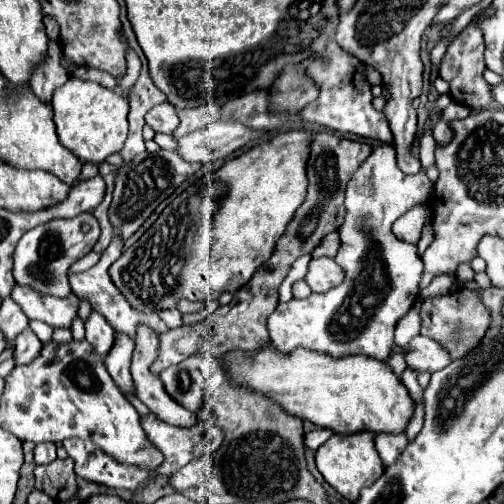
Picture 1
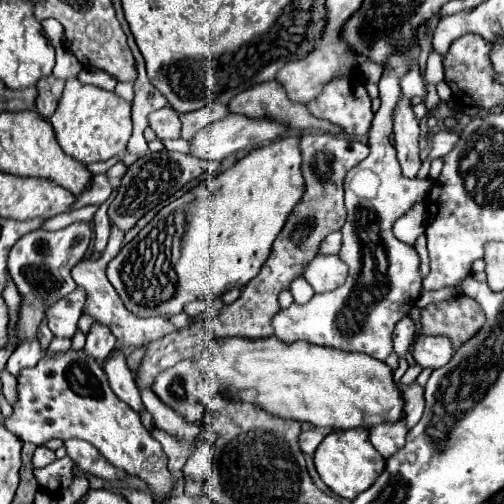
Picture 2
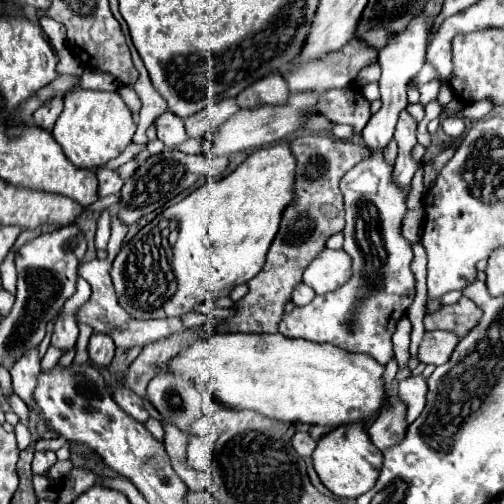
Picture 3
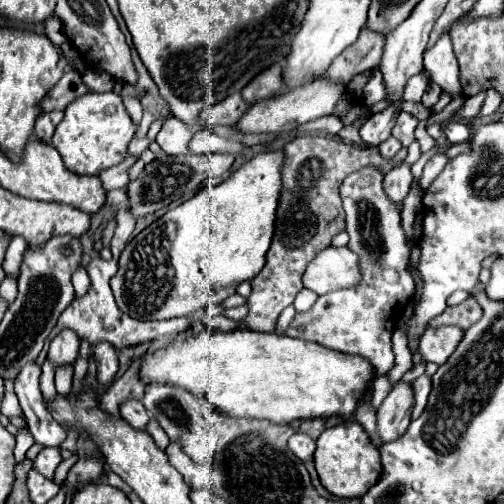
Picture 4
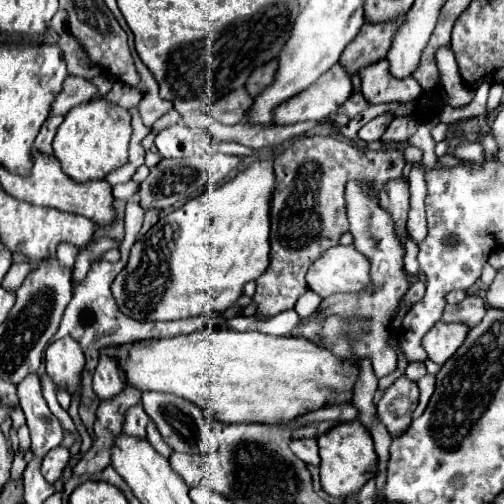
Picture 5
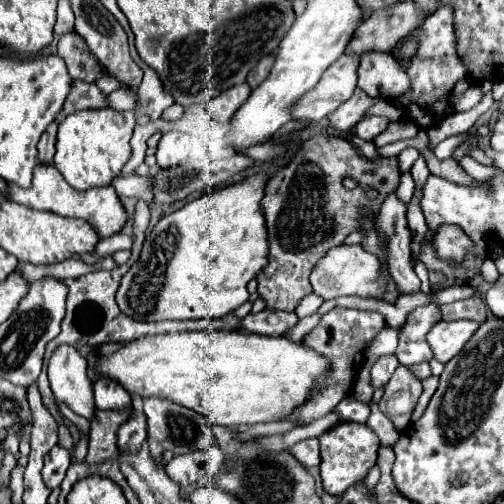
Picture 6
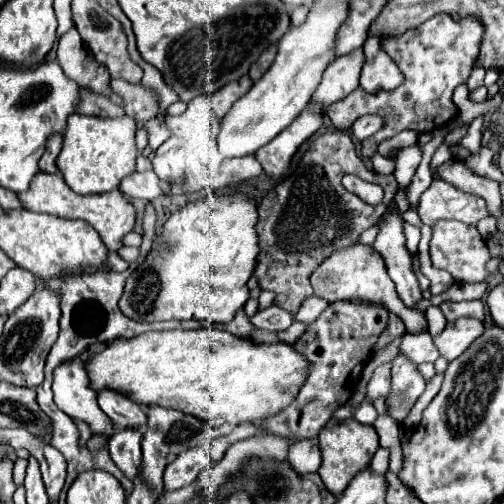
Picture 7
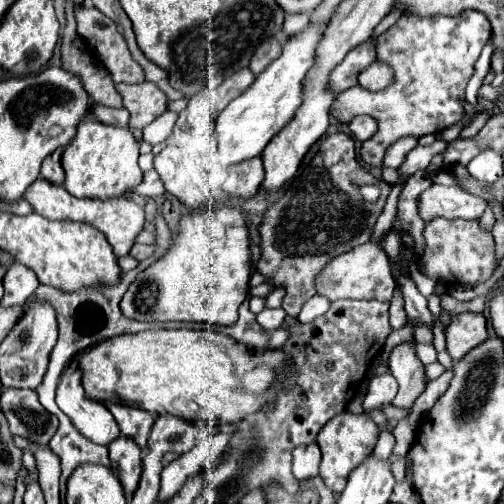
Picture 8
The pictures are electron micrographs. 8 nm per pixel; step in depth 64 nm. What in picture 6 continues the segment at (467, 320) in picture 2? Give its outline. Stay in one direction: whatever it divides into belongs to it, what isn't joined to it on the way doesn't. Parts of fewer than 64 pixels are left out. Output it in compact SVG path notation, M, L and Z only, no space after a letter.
M474 296L474 298L468 298L468 300L460 300L460 302L454 302L454 304L444 304L444 306L440 306L440 310L442 310L442 318L446 322L460 320L460 318L484 322L488 311L480 296Z

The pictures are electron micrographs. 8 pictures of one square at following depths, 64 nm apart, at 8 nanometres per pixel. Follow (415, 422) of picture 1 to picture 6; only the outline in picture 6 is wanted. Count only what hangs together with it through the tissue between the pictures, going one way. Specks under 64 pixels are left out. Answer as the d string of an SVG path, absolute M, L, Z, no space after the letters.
M430 376L430 378L426 378L426 380L422 382L422 384L424 384L424 392L422 392L422 396L420 396L414 412L412 412L412 420L410 420L410 422L416 422L416 420L424 414L430 398L434 396L434 392L436 392L436 388L438 388L438 382L440 382L440 380L438 380L436 376Z

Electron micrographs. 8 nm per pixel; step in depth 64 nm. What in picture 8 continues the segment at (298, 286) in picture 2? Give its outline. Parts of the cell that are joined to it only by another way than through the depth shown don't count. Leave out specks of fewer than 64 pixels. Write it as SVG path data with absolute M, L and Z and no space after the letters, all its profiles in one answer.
M316 294L316 296L312 296L312 298L304 304L302 312L298 314L298 320L300 320L300 322L310 322L310 320L314 320L314 318L322 316L322 314L328 310L328 306L330 306L330 304L332 304L332 302L330 302L328 298L324 298L324 296Z

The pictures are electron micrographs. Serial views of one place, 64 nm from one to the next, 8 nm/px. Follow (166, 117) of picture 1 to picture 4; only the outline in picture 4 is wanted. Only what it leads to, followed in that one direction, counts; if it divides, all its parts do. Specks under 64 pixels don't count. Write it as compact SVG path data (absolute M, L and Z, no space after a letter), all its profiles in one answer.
M170 118L162 130L158 132L156 136L156 142L160 144L160 148L166 152L166 154L172 154L172 156L180 156L180 154L188 154L188 144L192 140L194 132L190 130L190 126L186 126L184 122L180 122L178 118Z

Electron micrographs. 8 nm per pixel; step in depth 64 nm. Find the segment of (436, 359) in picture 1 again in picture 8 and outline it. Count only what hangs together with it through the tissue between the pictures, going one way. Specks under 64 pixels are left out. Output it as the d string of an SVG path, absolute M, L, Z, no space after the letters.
M464 312L460 316L454 316L450 326L446 328L446 350L452 356L452 360L460 360L486 338L486 316L482 312Z

